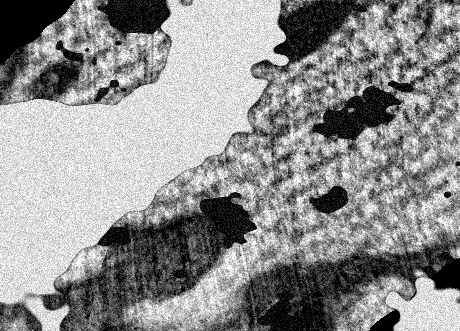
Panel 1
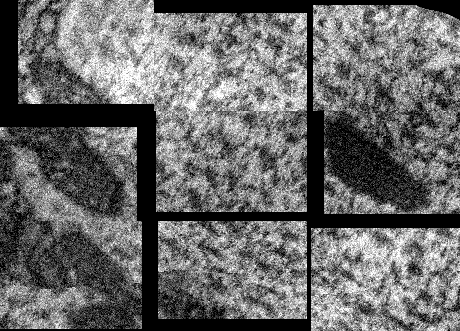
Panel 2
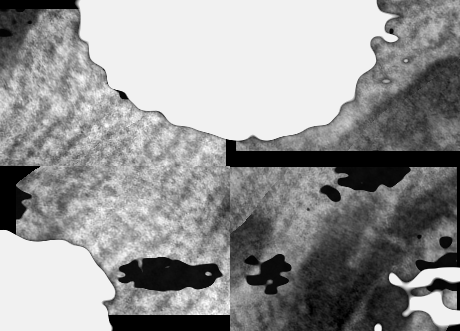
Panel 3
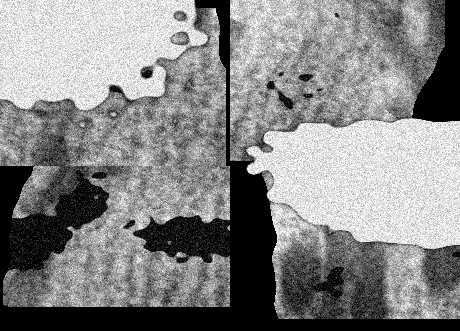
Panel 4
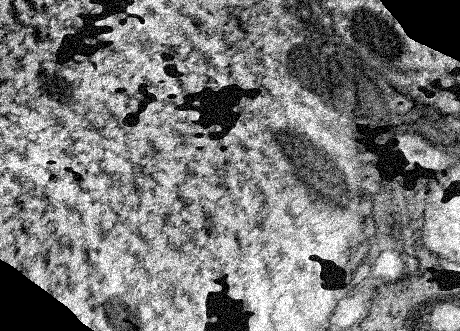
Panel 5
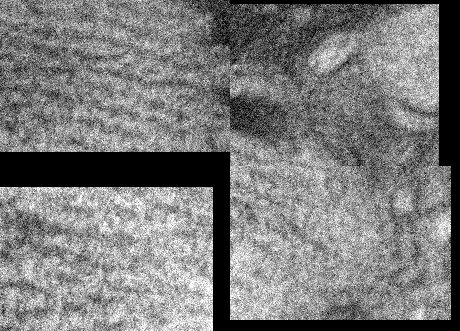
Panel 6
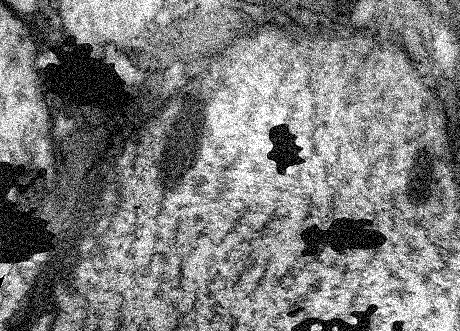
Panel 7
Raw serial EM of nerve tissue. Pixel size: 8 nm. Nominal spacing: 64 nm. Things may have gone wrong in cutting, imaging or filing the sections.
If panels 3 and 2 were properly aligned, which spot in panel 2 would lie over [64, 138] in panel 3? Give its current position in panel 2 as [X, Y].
[266, 233]

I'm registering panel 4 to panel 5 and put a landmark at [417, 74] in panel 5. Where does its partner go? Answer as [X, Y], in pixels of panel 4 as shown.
[307, 230]

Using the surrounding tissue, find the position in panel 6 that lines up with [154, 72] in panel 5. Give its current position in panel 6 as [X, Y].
[107, 119]

